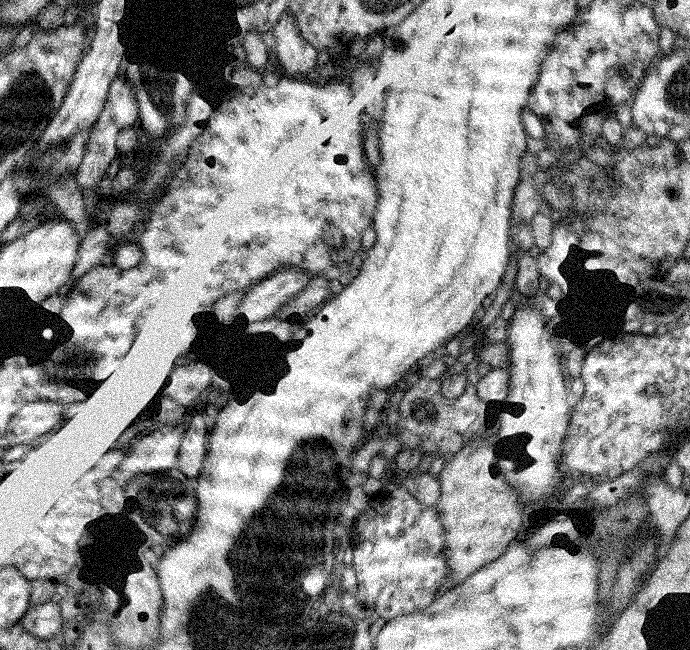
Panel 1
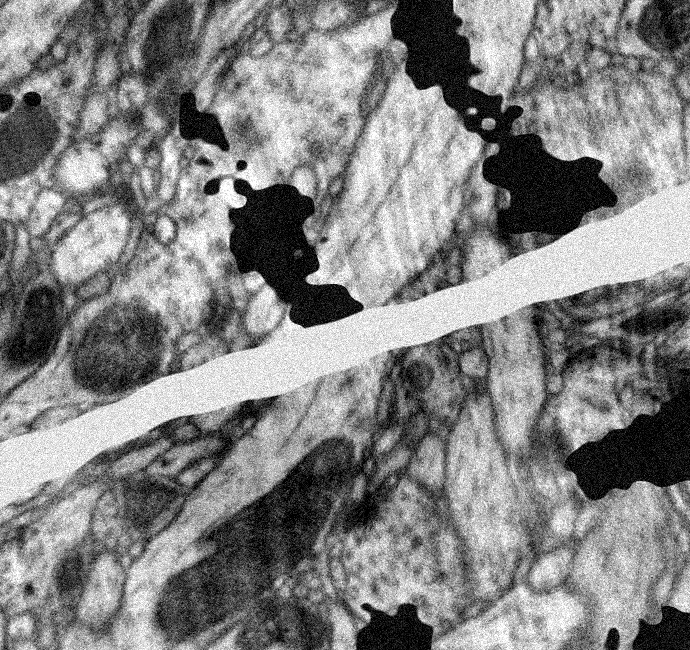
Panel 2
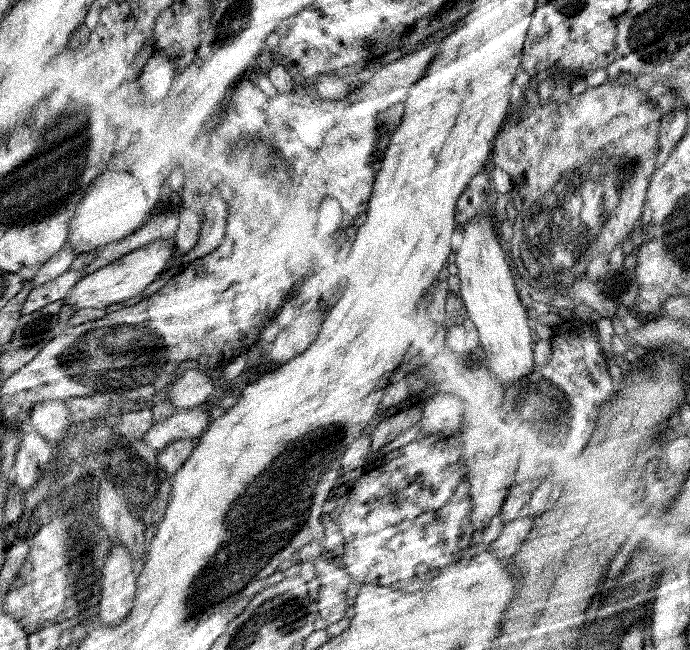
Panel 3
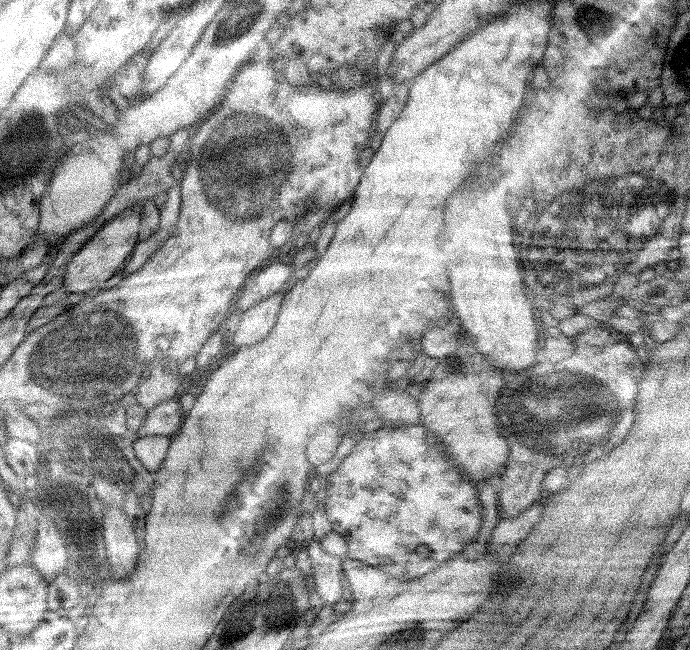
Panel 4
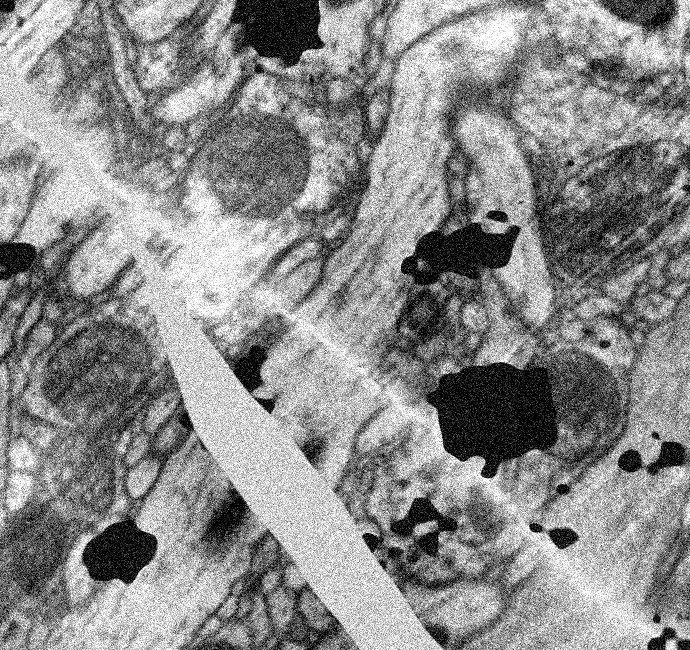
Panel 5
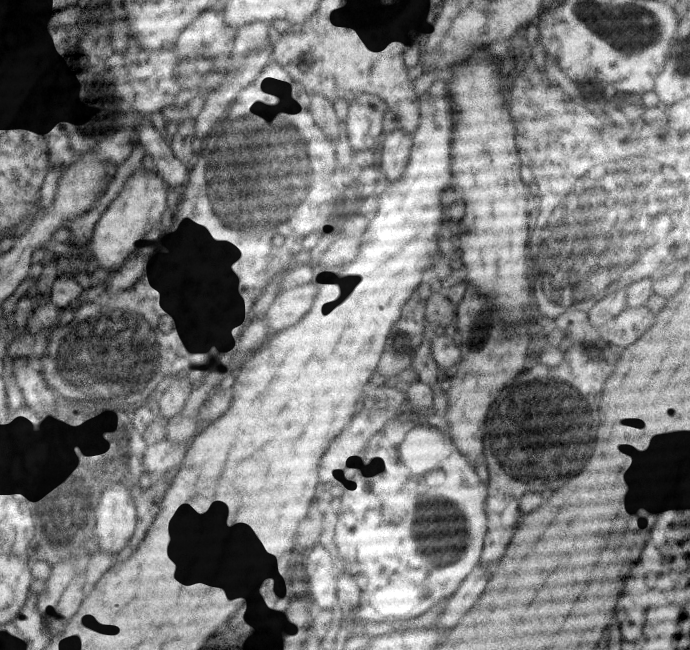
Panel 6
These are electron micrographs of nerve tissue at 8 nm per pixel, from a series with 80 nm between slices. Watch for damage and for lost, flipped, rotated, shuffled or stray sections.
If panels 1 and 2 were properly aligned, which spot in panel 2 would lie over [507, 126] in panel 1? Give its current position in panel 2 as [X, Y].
[510, 59]

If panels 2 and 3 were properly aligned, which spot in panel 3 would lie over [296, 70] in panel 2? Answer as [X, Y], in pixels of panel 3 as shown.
[303, 120]

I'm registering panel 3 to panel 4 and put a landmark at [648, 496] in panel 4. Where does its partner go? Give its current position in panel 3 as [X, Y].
[609, 523]

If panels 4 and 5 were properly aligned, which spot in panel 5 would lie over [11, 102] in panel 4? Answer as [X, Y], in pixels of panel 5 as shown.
[36, 65]

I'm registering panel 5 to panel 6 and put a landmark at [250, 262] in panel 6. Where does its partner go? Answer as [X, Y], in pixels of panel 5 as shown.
[259, 246]

